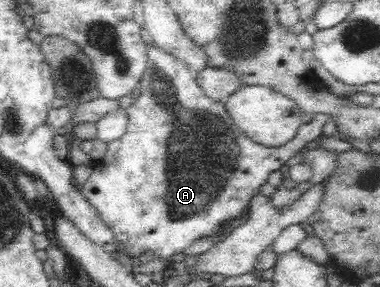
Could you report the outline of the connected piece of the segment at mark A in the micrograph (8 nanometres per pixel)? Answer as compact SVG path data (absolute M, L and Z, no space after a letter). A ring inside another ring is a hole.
M145 43L145 50L146 65L138 85L140 88L140 96L138 96L138 99L134 99L134 103L126 109L126 114L128 114L126 133L123 133L122 137L113 139L107 143L104 155L92 163L91 166L94 170L87 182L82 186L80 192L86 198L87 203L90 204L91 209L102 220L102 223L113 233L116 247L120 252L125 253L128 257L135 258L144 254L144 251L154 251L156 257L170 259L170 257L180 253L185 247L192 245L194 241L204 239L204 237L207 237L207 239L210 239L210 237L219 237L222 235L224 225L230 225L232 221L240 221L249 212L252 197L256 197L256 194L260 193L262 185L266 185L268 175L280 169L282 164L290 159L290 157L294 157L310 141L323 135L322 127L326 123L334 123L336 116L332 113L315 114L308 123L304 123L298 128L297 134L290 141L278 147L262 145L261 143L252 141L242 130L238 129L238 126L225 109L223 102L213 101L210 97L204 95L204 92L194 79L197 74L196 70L190 68L184 60L177 58L173 53L166 51L164 48L160 48L158 44L150 45L150 43Z

